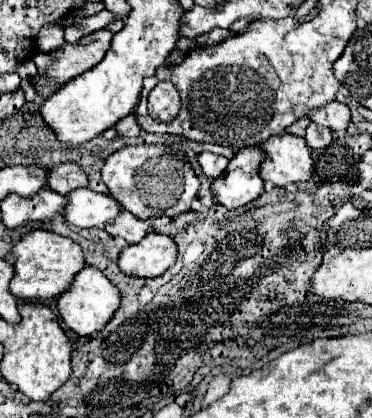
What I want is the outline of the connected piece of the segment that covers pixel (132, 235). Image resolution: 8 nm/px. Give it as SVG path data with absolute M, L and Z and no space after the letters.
M121 211L119 217L111 223L105 225L105 231L113 237L123 237L129 245L141 241L151 229L153 229L153 221L155 217L149 217L149 219L137 219L135 215L131 215L129 211Z

